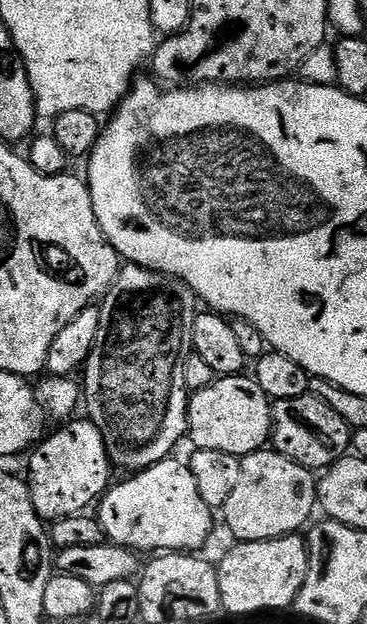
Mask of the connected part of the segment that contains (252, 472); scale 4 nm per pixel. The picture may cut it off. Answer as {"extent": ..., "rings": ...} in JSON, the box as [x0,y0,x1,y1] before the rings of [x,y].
{"extent":[220,450,318,544],"rings":[[[273,450],[253,452],[241,457],[241,461],[240,482],[220,510],[221,515],[226,515],[226,528],[235,536],[233,539],[247,544],[301,533],[301,528],[305,529],[311,523],[310,515],[316,512],[318,486],[315,473]]]}

